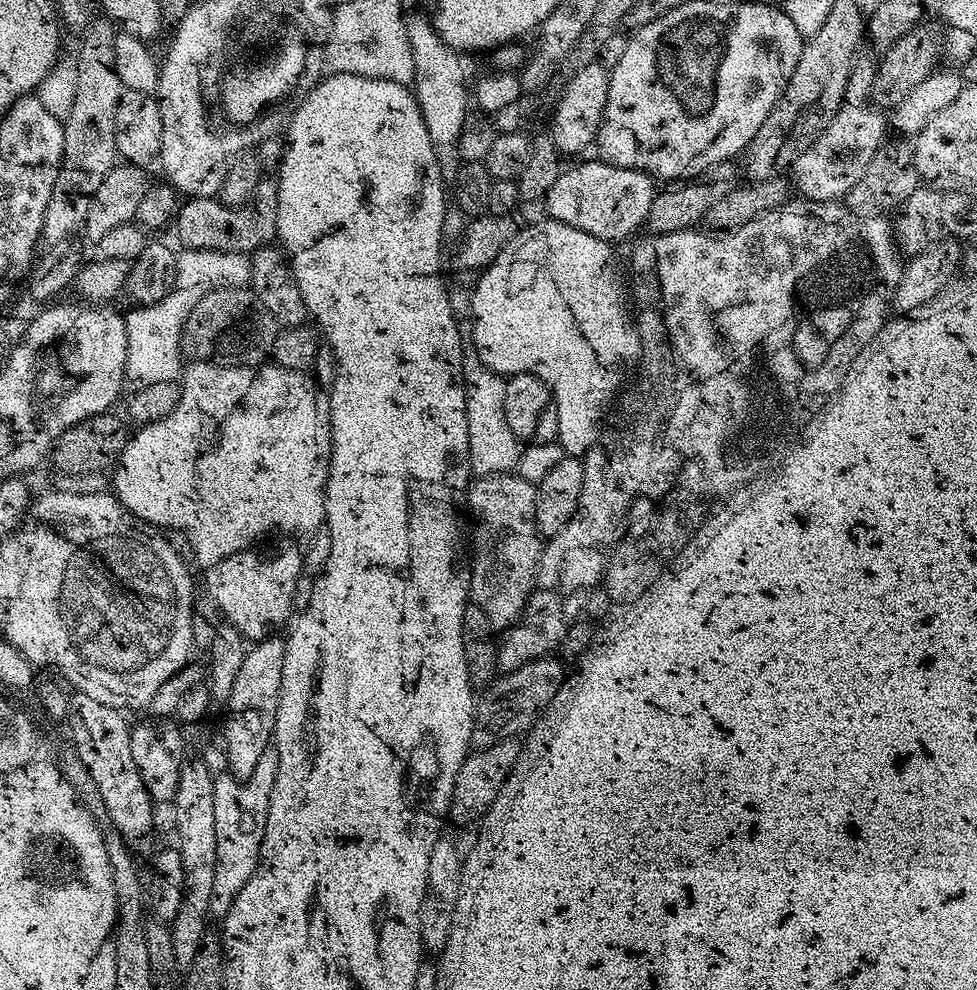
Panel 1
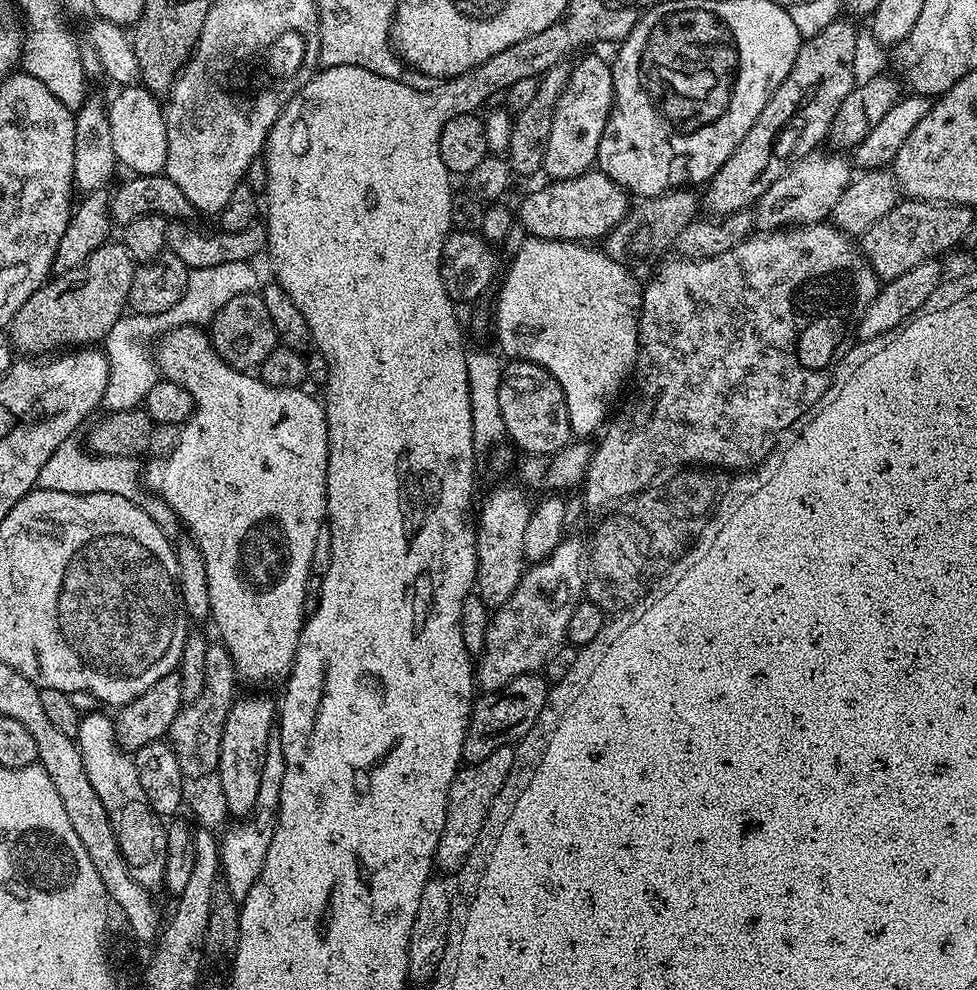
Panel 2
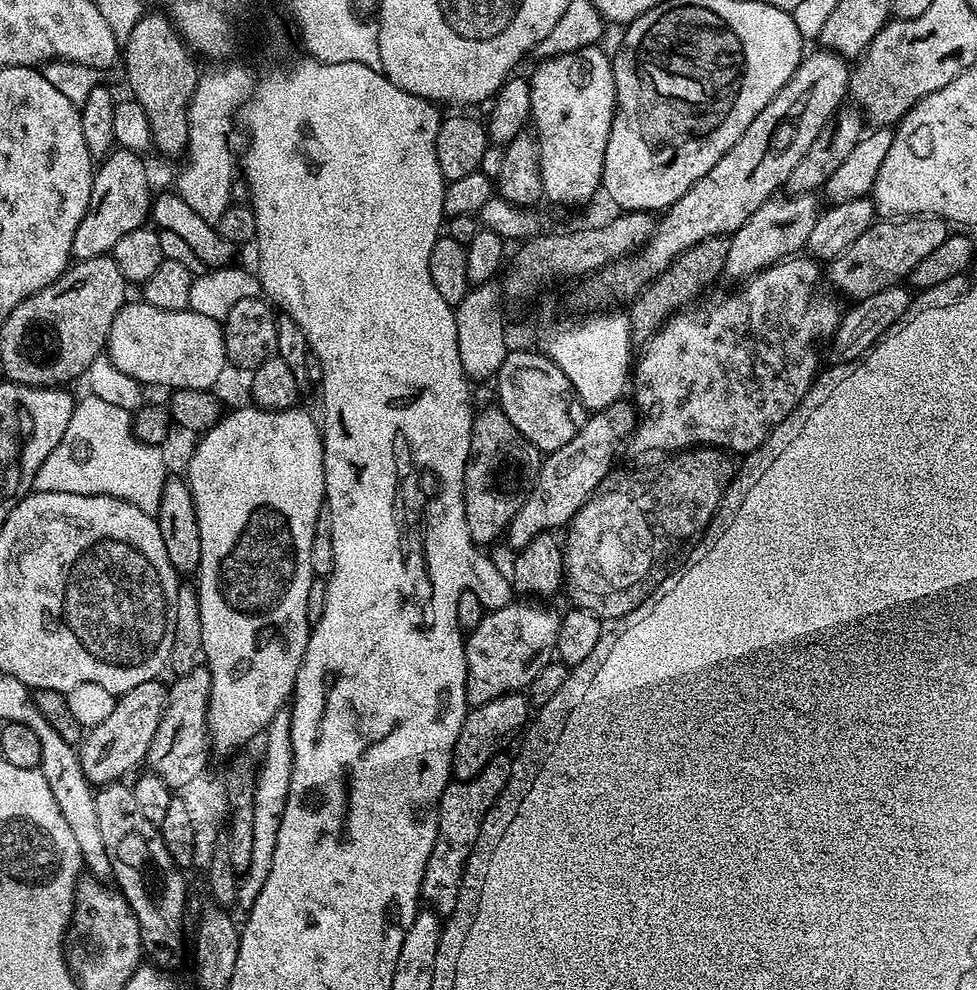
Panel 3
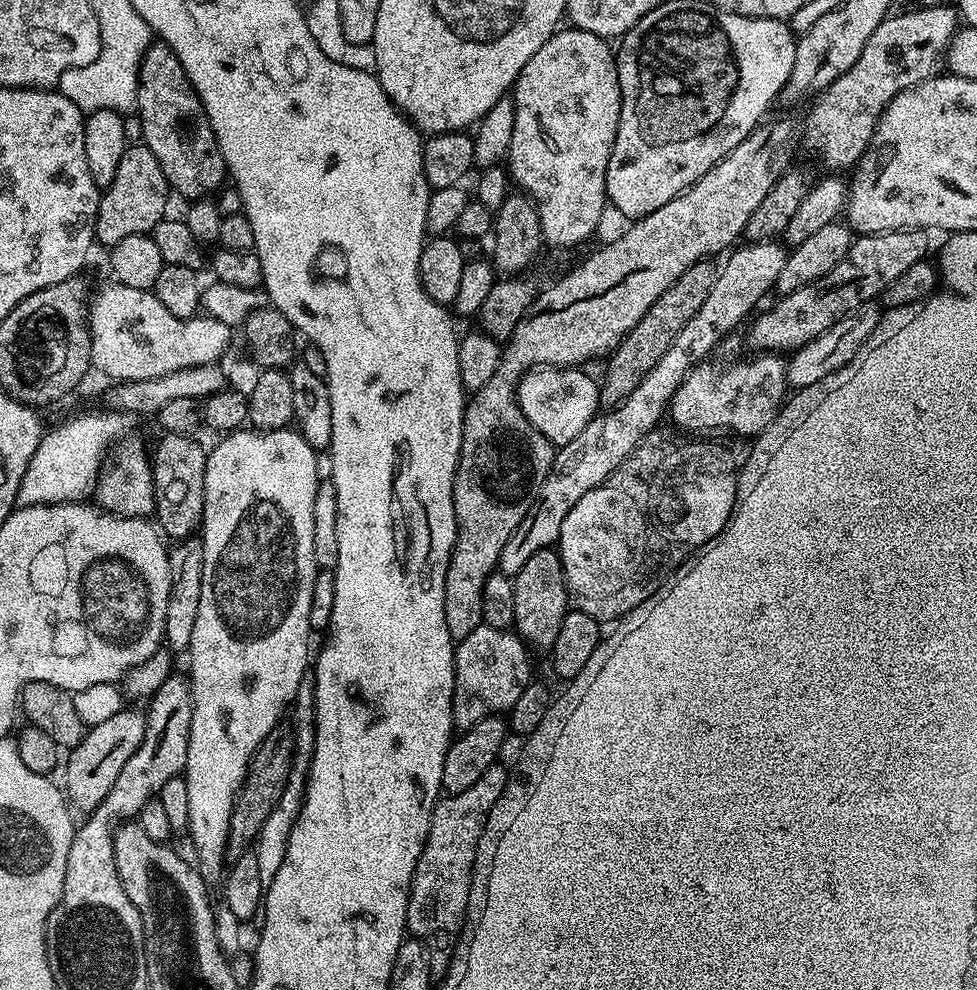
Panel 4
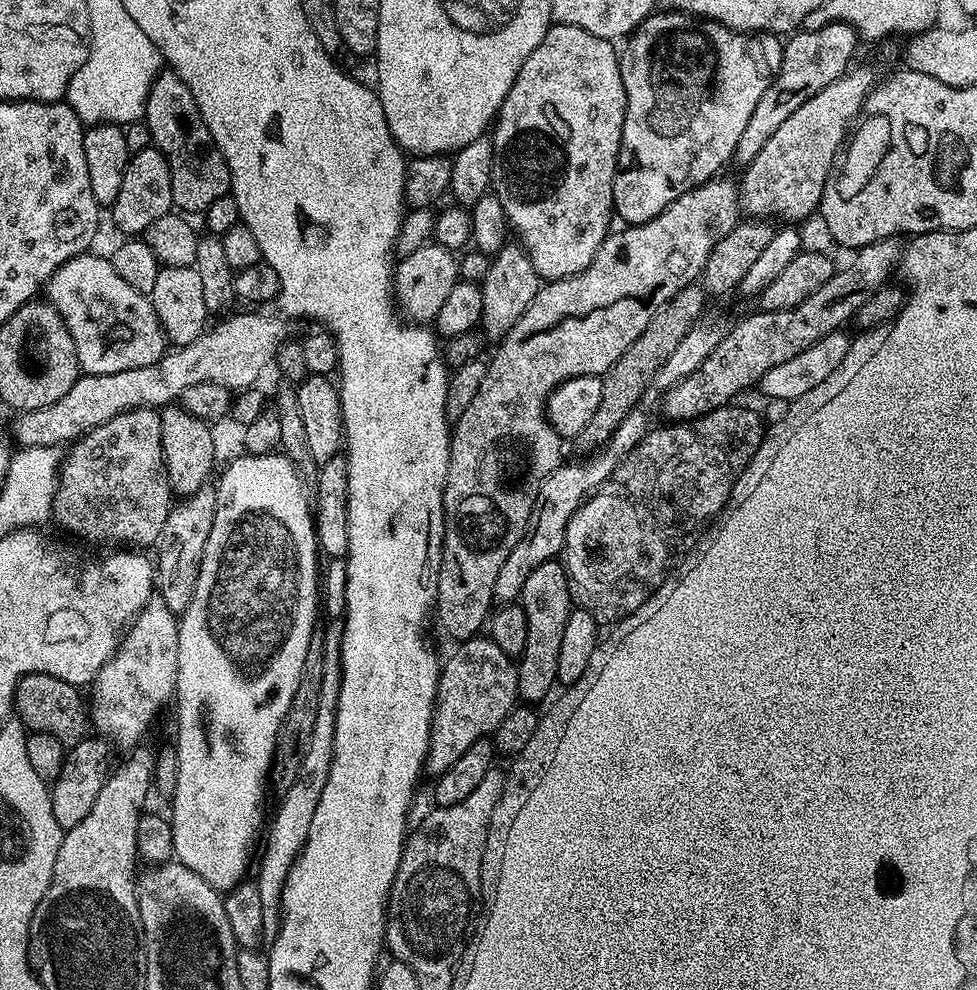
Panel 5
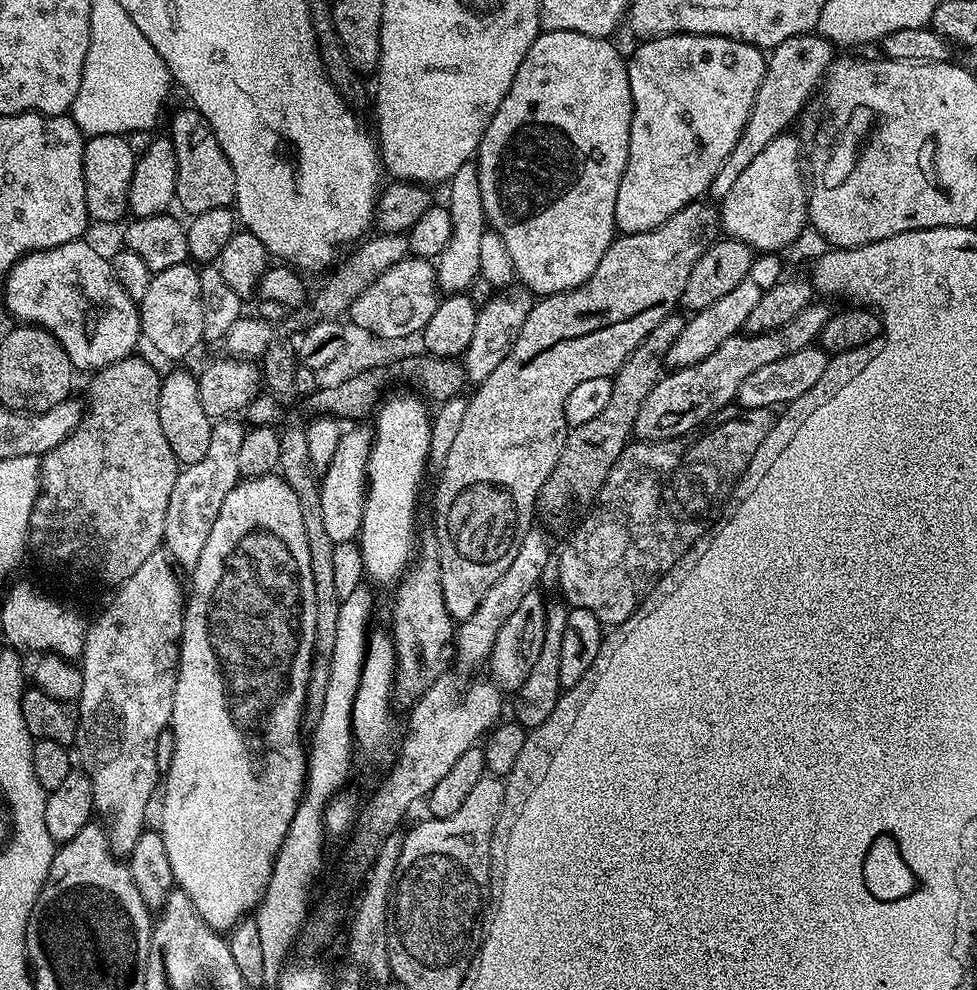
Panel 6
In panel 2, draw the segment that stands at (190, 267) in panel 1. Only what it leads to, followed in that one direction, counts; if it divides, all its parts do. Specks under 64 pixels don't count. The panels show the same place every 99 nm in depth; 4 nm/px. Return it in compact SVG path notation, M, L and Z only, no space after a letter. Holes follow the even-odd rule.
M222 262L222 266L202 266L189 271L186 290L170 310L153 316L125 314L110 326L107 336L102 341L104 357L108 359L108 381L104 391L103 407L108 412L121 412L141 407L158 379L155 359L150 355L153 341L164 335L171 328L181 328L187 324L207 325L226 306L226 302L238 298L247 292L256 292L261 287L262 279L252 269L249 262Z

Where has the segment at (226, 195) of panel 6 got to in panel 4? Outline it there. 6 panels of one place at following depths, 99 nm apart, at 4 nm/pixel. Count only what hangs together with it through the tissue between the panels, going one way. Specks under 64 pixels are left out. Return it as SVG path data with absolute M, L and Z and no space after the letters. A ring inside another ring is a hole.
M159 42L149 44L140 63L135 111L140 121L142 142L151 150L154 158L158 158L158 166L162 166L162 174L166 174L169 189L175 195L177 192L178 195L185 196L185 201L195 202L211 197L225 183L223 182L226 180L224 159L222 150L214 138L214 130L206 118L198 94L192 89L190 78L186 78L186 70L182 70L182 62L178 62L170 46Z

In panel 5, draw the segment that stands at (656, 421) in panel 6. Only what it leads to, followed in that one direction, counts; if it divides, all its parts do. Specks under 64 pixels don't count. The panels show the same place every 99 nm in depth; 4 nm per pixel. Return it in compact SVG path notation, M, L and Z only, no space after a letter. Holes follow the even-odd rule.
M897 237L875 240L872 244L859 249L849 268L841 267L806 302L798 302L798 306L786 310L765 312L756 310L753 316L744 316L736 325L729 327L724 333L722 342L714 346L710 358L702 362L702 366L694 374L690 374L682 382L678 382L663 393L664 412L672 422L691 422L699 420L707 412L716 408L731 405L739 392L748 387L759 385L762 374L794 358L806 350L806 346L814 346L826 334L841 331L844 323L851 321L856 311L863 306L875 292L883 289L888 275L897 271L902 244Z

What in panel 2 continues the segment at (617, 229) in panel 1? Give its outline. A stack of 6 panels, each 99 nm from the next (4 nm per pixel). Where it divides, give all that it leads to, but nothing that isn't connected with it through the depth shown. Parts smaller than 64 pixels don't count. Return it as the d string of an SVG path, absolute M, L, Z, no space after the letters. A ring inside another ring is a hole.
M589 170L569 180L552 180L545 188L534 189L521 202L520 212L518 208L518 224L525 233L528 231L529 237L596 242L607 236L609 230L618 226L618 222L622 222L629 207L629 193L604 172Z

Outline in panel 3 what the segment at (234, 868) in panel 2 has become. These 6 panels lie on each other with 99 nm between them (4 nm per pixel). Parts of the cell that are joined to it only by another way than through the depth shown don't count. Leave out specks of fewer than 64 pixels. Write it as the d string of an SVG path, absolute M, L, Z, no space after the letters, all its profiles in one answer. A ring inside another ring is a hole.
M287 707L280 708L278 714L274 714L274 718L268 723L263 740L264 768L262 764L254 794L254 854L250 866L239 877L240 889L236 895L239 907L242 906L241 909L244 910L255 904L262 886L266 886L266 878L270 874L270 862L274 862L274 846L278 842L278 828L282 822L282 814L286 810L286 798L290 794L292 714Z

